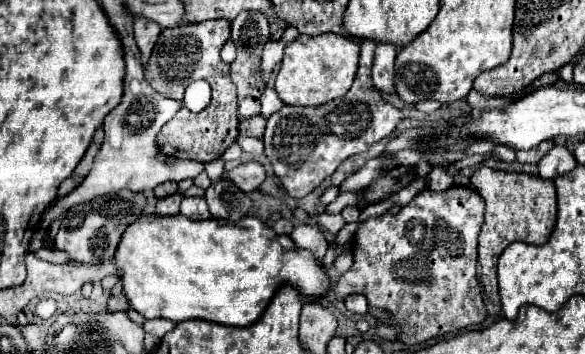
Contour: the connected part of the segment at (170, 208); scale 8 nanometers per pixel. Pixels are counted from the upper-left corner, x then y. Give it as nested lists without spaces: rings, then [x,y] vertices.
[[[174,193],[174,195],[168,195],[164,199],[158,199],[156,215],[178,215],[180,201],[182,201],[182,193]]]

